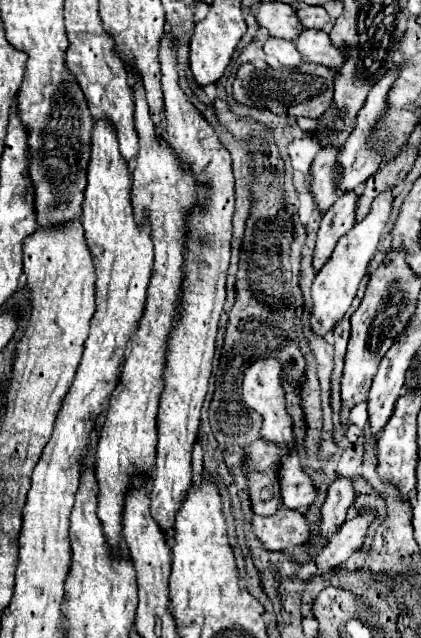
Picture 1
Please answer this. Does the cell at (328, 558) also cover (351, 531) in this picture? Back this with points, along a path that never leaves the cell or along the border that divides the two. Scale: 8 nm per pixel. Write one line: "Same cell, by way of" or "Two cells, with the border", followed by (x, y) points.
Same cell, by way of (331, 560), (353, 540)

